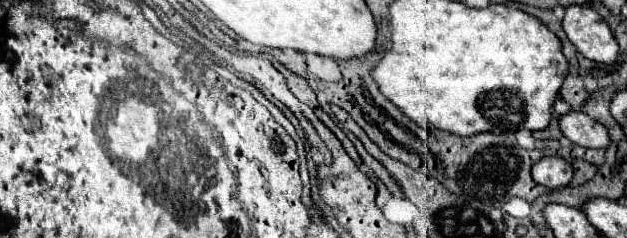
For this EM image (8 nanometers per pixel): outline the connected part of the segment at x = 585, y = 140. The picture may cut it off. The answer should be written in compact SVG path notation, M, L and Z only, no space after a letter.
M571 111L567 115L561 115L559 129L569 141L573 141L575 145L581 145L581 147L605 149L609 143L607 129L581 111Z

